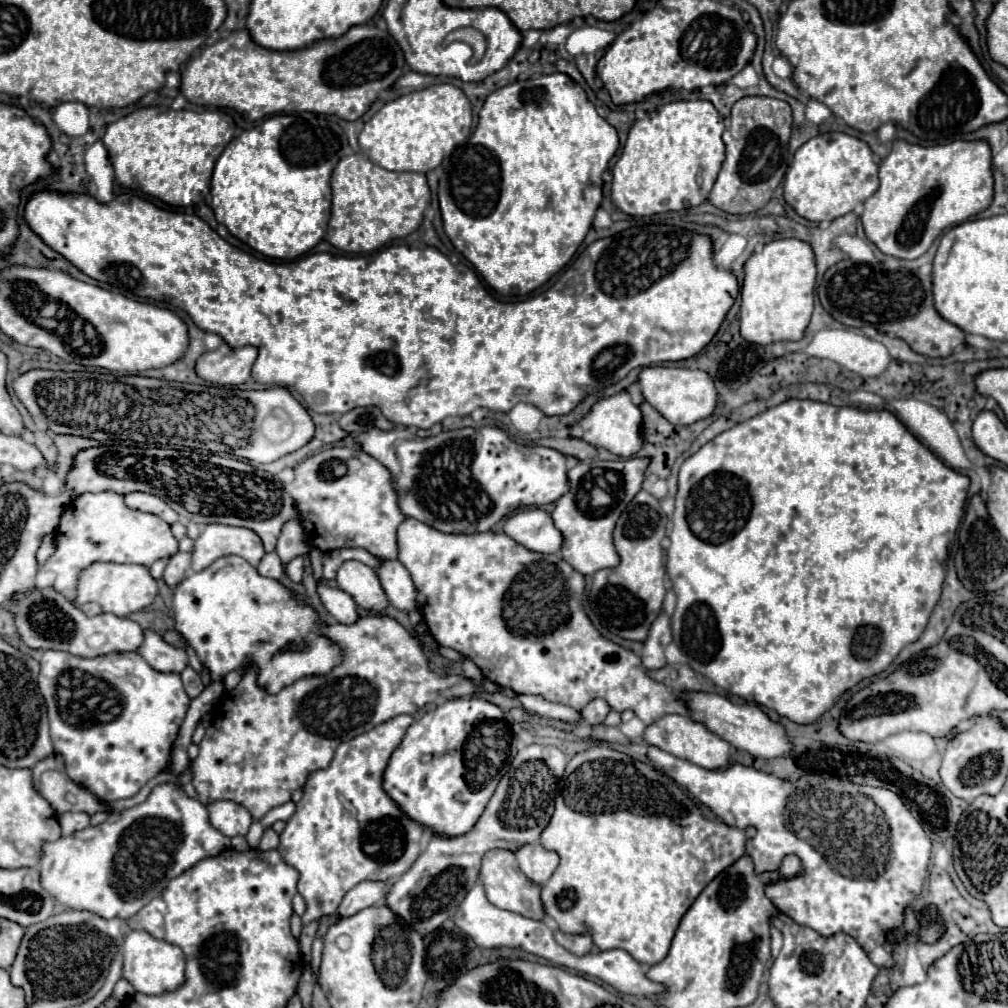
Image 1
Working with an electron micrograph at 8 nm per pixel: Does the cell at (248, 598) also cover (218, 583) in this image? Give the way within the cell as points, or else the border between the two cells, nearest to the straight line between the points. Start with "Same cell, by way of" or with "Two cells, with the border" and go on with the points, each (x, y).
Same cell, by way of (234, 588)

